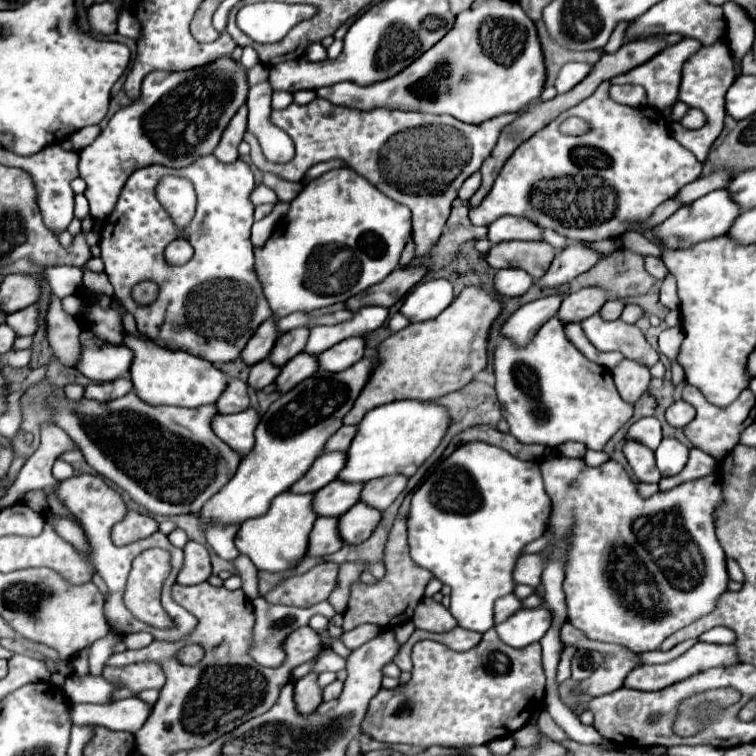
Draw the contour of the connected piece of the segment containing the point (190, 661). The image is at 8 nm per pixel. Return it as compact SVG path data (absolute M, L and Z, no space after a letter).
M186 645L186 647L182 647L178 653L176 653L176 659L182 663L186 663L186 665L196 665L200 659L204 657L204 649L200 647L200 645Z

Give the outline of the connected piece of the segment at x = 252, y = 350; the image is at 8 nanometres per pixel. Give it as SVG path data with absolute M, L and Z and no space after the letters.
M268 319L266 323L262 323L262 327L258 327L258 331L252 335L250 343L244 347L242 361L246 365L254 365L254 363L266 359L274 347L278 335L280 335L280 331L278 331L274 319Z

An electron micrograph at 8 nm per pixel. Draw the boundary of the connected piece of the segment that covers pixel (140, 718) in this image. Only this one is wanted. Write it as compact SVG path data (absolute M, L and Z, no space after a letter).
M128 697L109 704L73 704L70 717L73 725L102 725L110 731L136 733L152 713L152 705L140 697Z

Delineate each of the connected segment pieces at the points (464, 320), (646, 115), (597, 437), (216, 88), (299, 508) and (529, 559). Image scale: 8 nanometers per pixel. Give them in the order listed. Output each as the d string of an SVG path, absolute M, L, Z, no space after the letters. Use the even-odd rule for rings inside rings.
M472 285L466 287L438 317L422 323L410 323L406 329L388 337L376 349L376 371L362 389L362 395L356 399L350 415L346 415L344 423L358 425L368 411L392 401L434 401L446 393L466 387L474 375L484 371L488 365L488 333L500 313L500 299L484 287Z
M602 83L588 99L564 111L558 119L554 119L550 125L524 141L510 155L492 191L484 197L480 207L470 209L470 221L474 225L490 225L502 215L520 215L538 223L540 227L550 227L560 235L572 233L568 239L574 241L590 243L602 239L618 239L636 223L642 225L642 221L646 221L660 203L664 203L684 185L700 177L702 163L698 163L698 159L694 159L690 151L686 151L674 137L670 137L668 121L660 111L654 111L650 107L634 109L620 105L608 97L608 89L610 83ZM572 115L588 121L592 125L592 131L580 137L562 135L558 131L558 125Z
M552 317L542 325L534 339L518 347L510 339L502 339L494 353L494 375L496 375L496 393L502 403L502 415L510 425L510 433L520 443L538 443L544 447L558 447L568 441L584 443L586 449L602 451L610 437L632 417L632 405L626 403L612 381L612 373L586 359L562 333L562 323L558 317Z
M230 55L218 57L216 61L196 67L190 71L152 71L146 75L142 83L142 93L136 101L132 101L128 107L122 107L104 127L104 131L96 137L96 141L80 151L80 177L86 181L86 199L90 203L90 213L94 219L106 219L106 215L112 213L118 195L130 177L134 169L148 167L148 165L166 165L166 167L188 167L198 157L210 155L216 145L220 143L220 137L224 129L228 127L234 113L240 109L240 105L246 103L248 97L248 77L246 67L236 63Z
M286 491L282 495L278 495L272 501L272 507L266 515L262 517L254 517L254 519L246 519L240 525L240 531L236 535L236 547L242 555L250 557L250 561L258 567L258 571L270 571L270 573L280 573L286 571L294 565L298 565L304 557L302 553L306 553L308 549L308 535L312 531L314 521L318 519L314 507L314 493L310 495L300 495L300 493L292 493Z
M534 553L534 555L522 555L516 563L516 569L514 569L514 581L534 587L536 595L542 599L542 607L546 607L544 589L542 589L542 569L544 569L544 565L546 565L544 557L540 553Z

